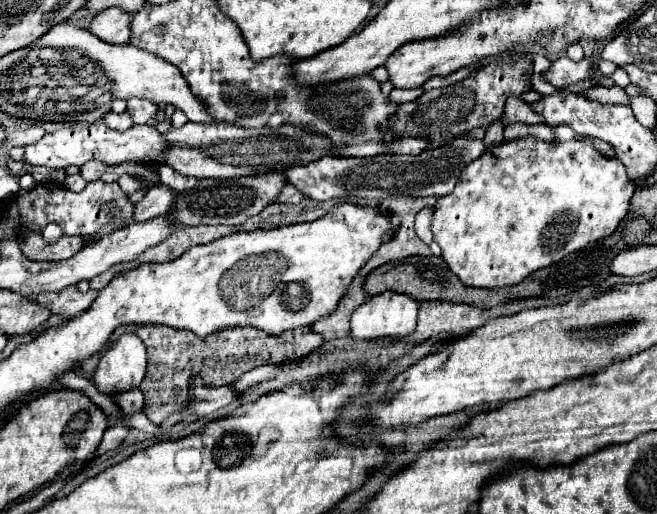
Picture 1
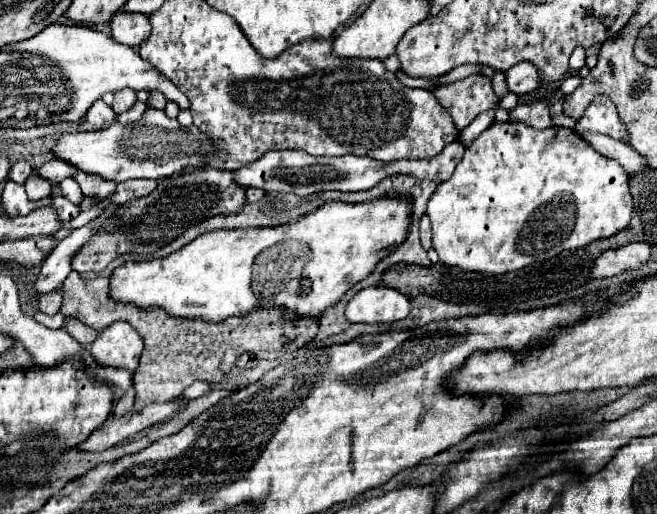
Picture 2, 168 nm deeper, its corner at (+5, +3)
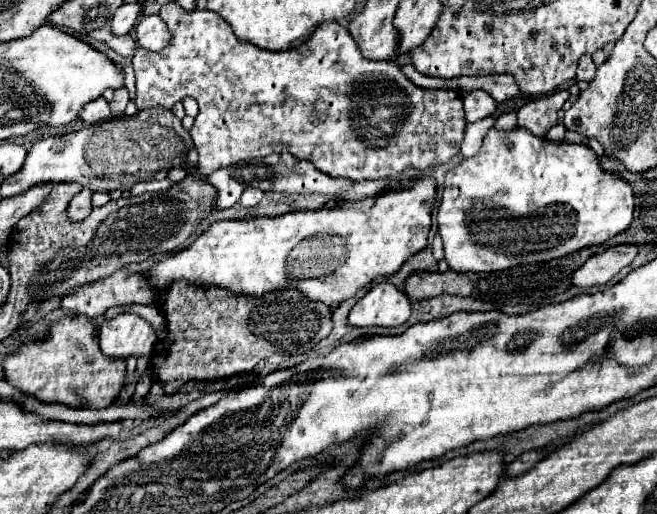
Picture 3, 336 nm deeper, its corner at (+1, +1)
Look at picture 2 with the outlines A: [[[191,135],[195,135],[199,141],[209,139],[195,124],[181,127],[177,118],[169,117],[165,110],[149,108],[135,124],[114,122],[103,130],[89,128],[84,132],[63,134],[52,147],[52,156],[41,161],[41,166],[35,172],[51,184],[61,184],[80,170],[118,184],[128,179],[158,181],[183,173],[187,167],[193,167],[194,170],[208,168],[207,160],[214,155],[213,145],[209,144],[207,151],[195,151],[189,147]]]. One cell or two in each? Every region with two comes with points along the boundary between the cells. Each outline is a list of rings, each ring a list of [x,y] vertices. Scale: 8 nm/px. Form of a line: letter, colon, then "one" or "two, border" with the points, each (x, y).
A: two, border (52, 156), (58, 157), (80, 169)

